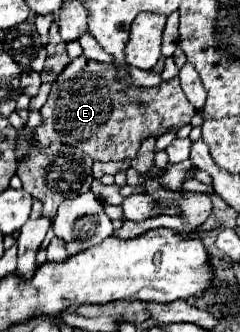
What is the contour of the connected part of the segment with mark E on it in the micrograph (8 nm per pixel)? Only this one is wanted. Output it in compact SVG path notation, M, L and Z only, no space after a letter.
M84 55L76 57L54 81L52 91L48 95L46 105L40 109L42 123L34 129L34 141L42 147L48 147L52 143L64 143L80 147L90 159L94 161L122 161L122 159L134 159L138 153L140 143L146 137L160 137L168 129L180 129L182 125L190 123L196 109L188 103L178 77L170 81L162 81L162 85L152 89L124 89L124 85L116 79L112 63L98 63L90 61Z

